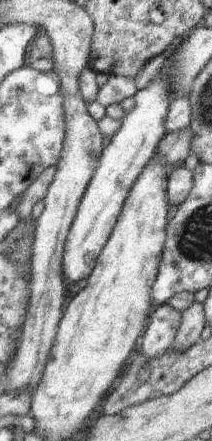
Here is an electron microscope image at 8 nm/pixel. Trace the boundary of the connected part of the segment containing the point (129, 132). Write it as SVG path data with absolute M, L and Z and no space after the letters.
M171 56L165 61L163 70L149 87L140 89L135 95L135 108L124 118L122 126L103 149L100 166L94 171L86 192L81 198L76 216L68 231L63 252L63 275L73 283L88 278L94 270L97 258L112 234L114 225L122 212L124 202L136 179L155 154L158 141L166 134L165 118L172 102L169 77L165 70Z

